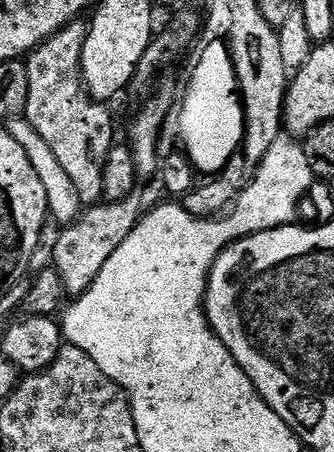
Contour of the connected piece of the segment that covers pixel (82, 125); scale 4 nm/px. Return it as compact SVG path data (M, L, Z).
M81 21L68 23L59 33L55 33L46 43L30 51L27 69L27 105L24 118L47 141L47 146L55 153L55 158L67 166L67 177L75 185L81 204L96 206L106 194L105 172L109 150L113 147L113 119L104 102L89 96L81 78L81 54L85 44L86 24Z

